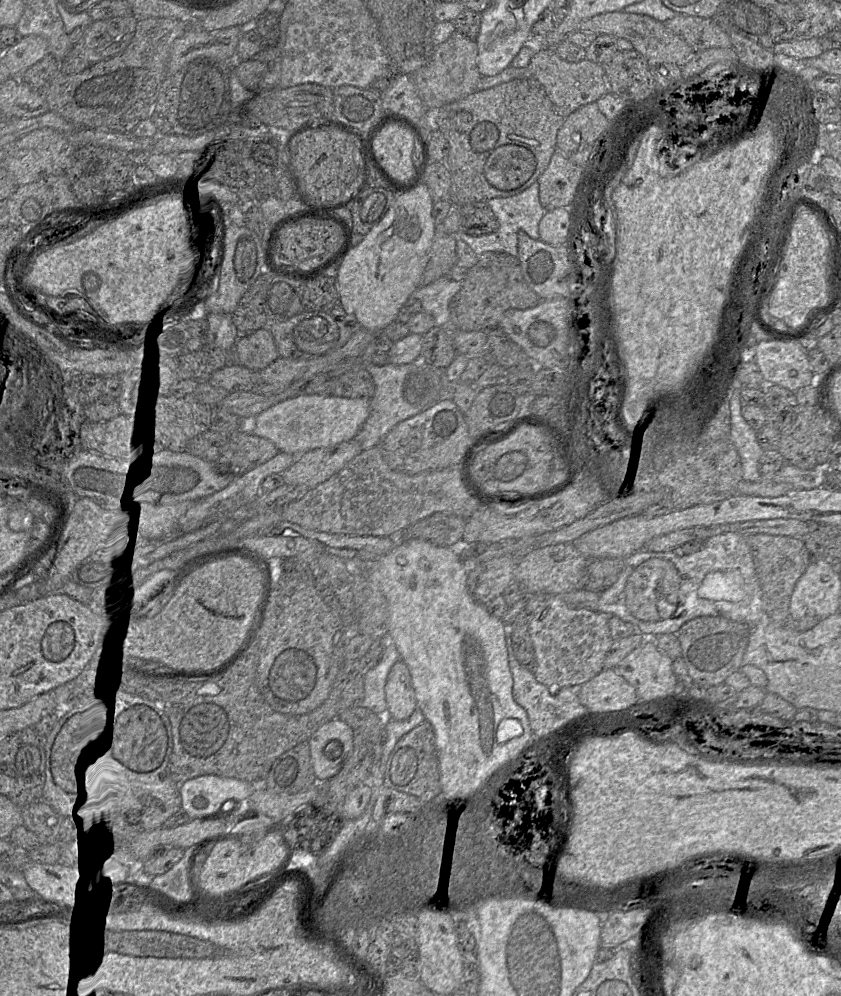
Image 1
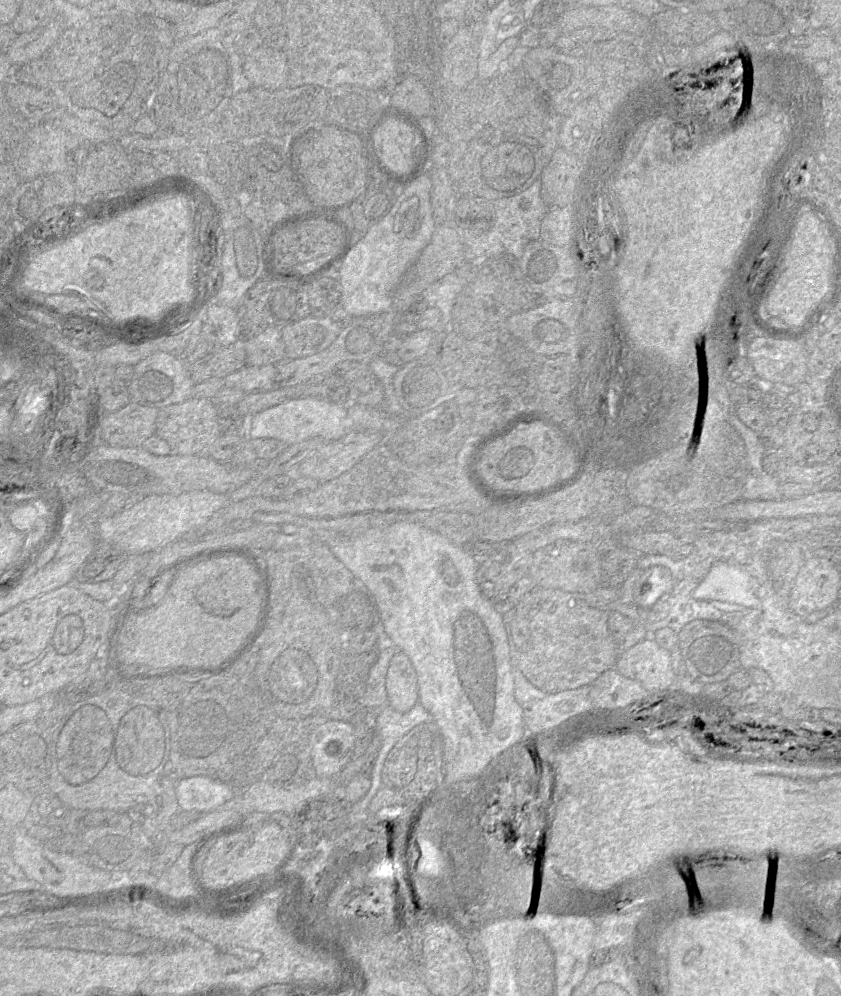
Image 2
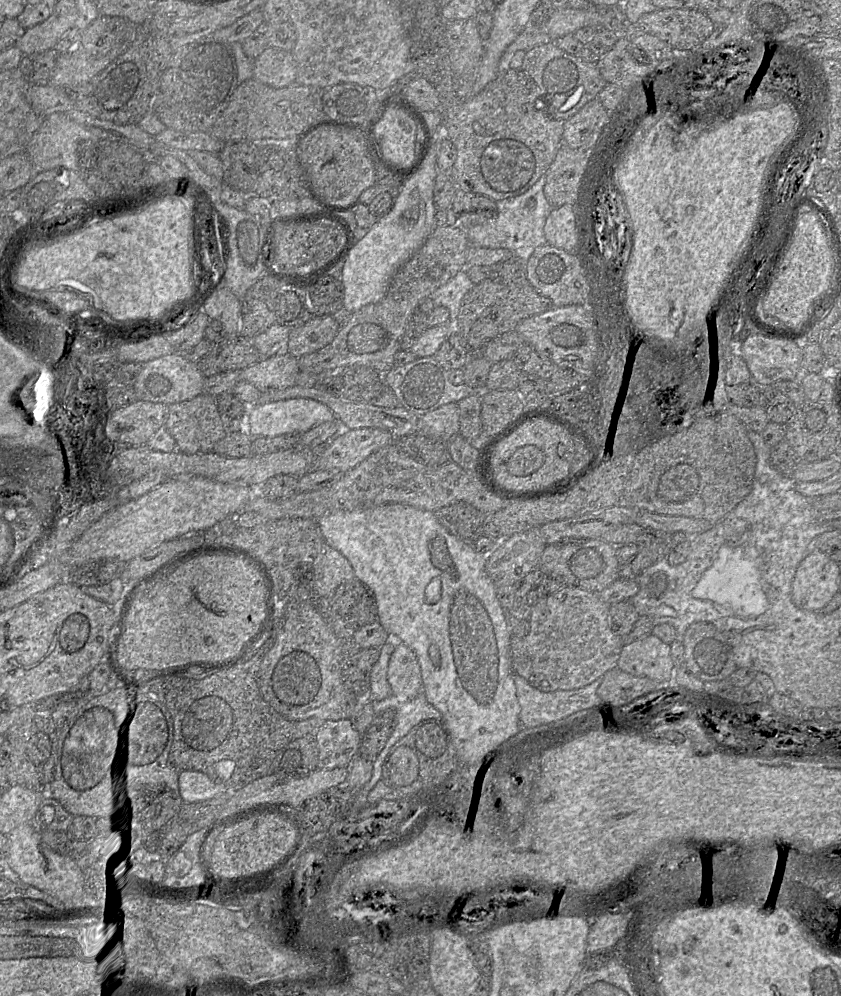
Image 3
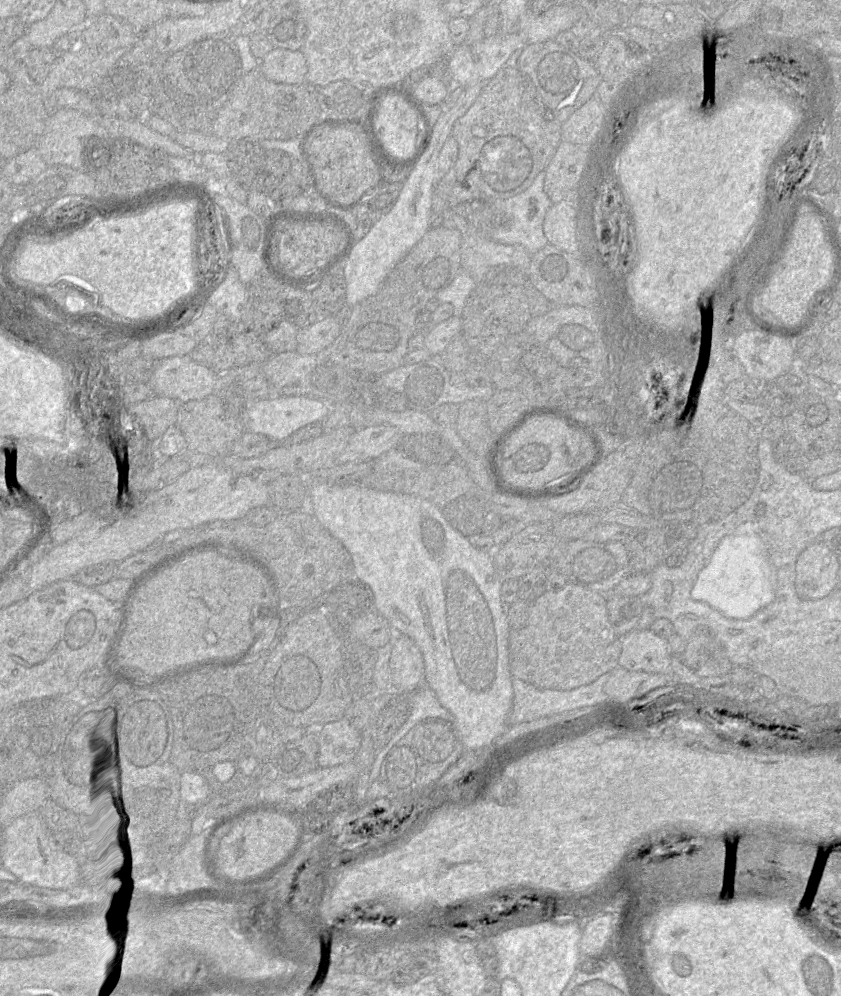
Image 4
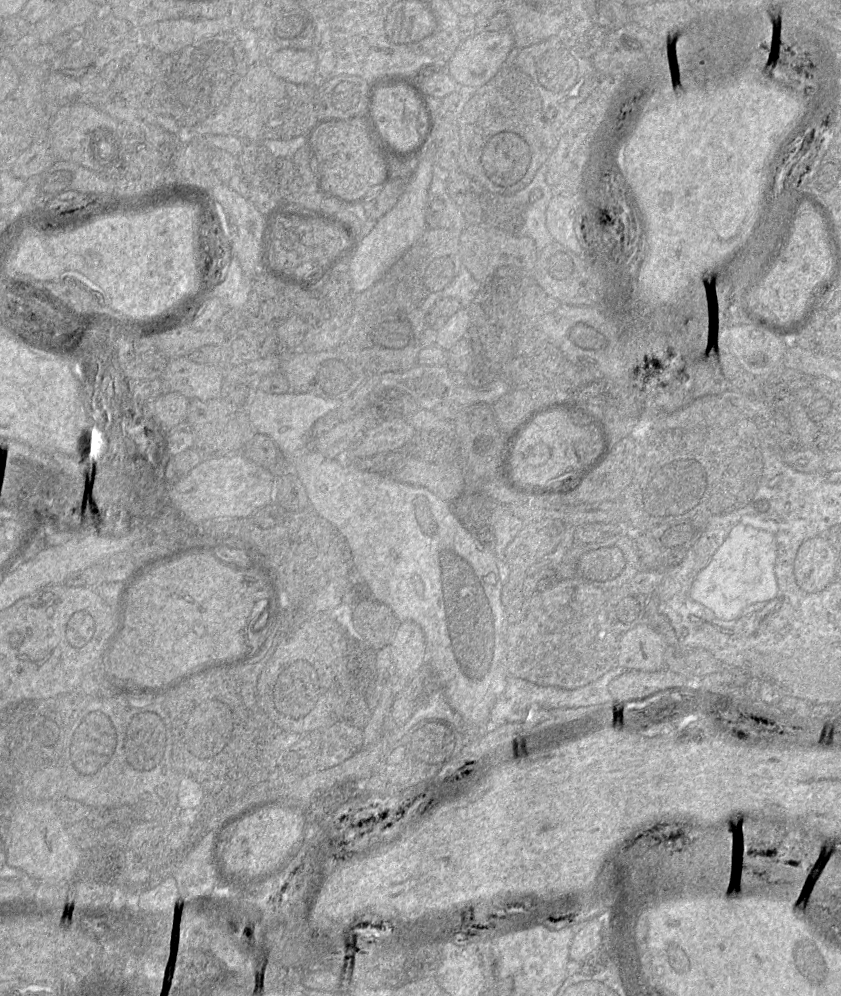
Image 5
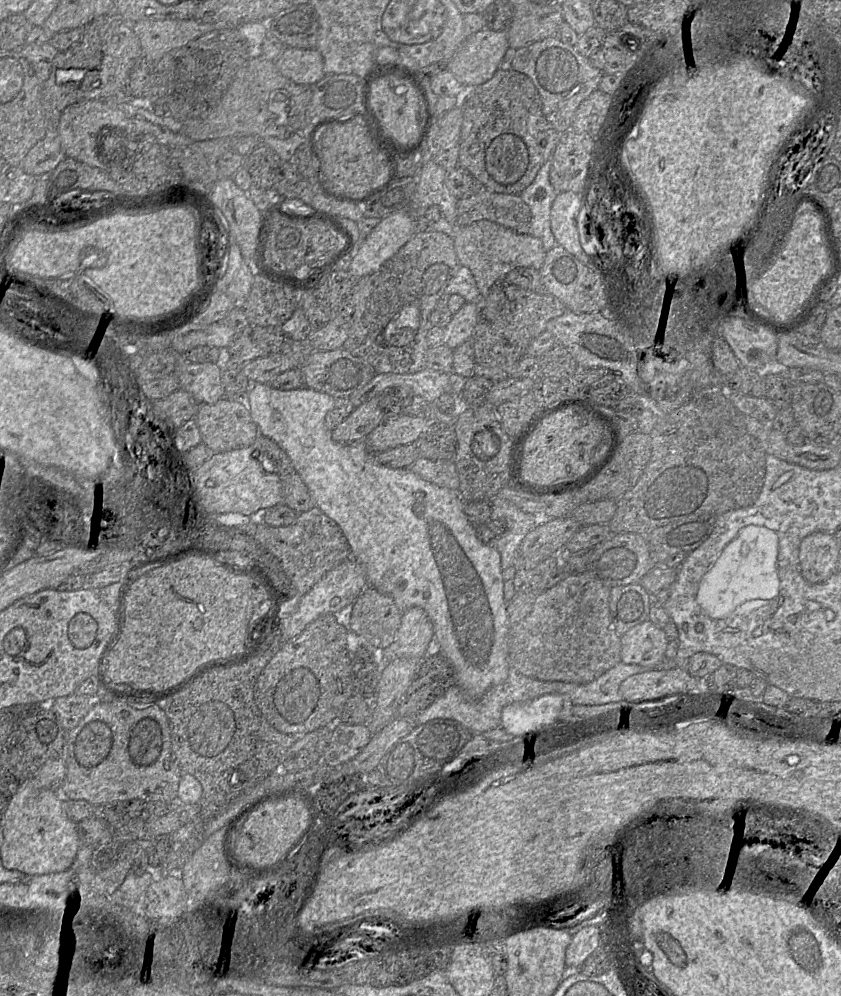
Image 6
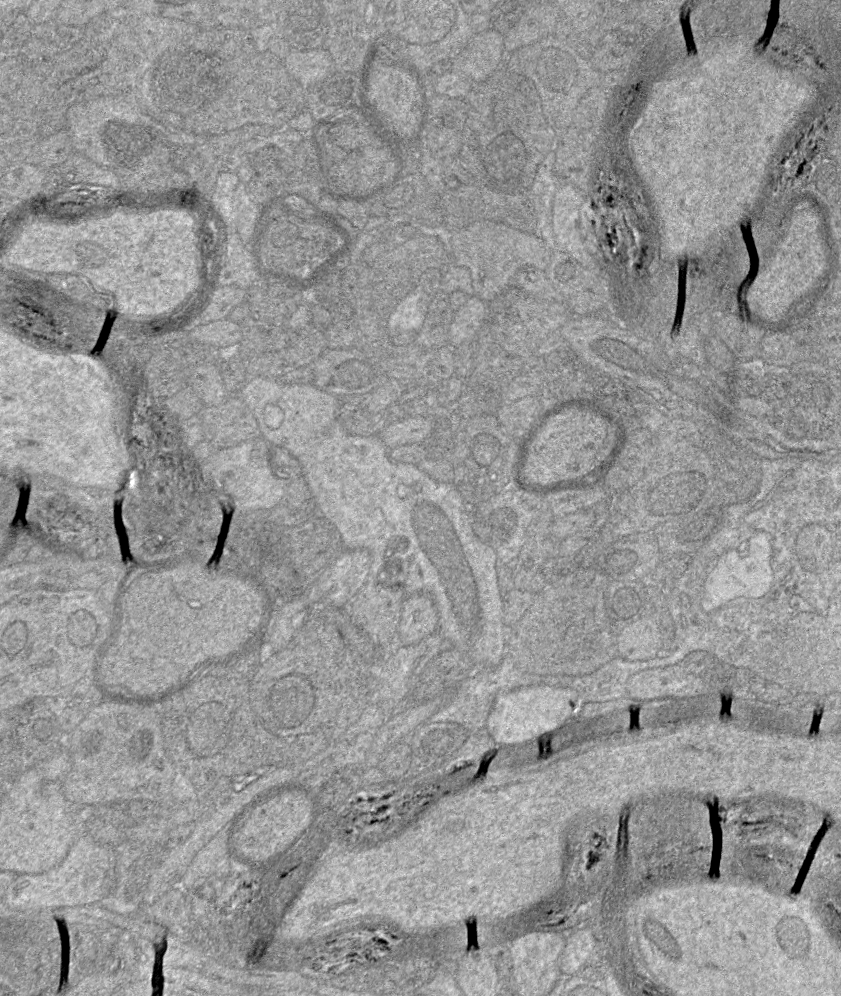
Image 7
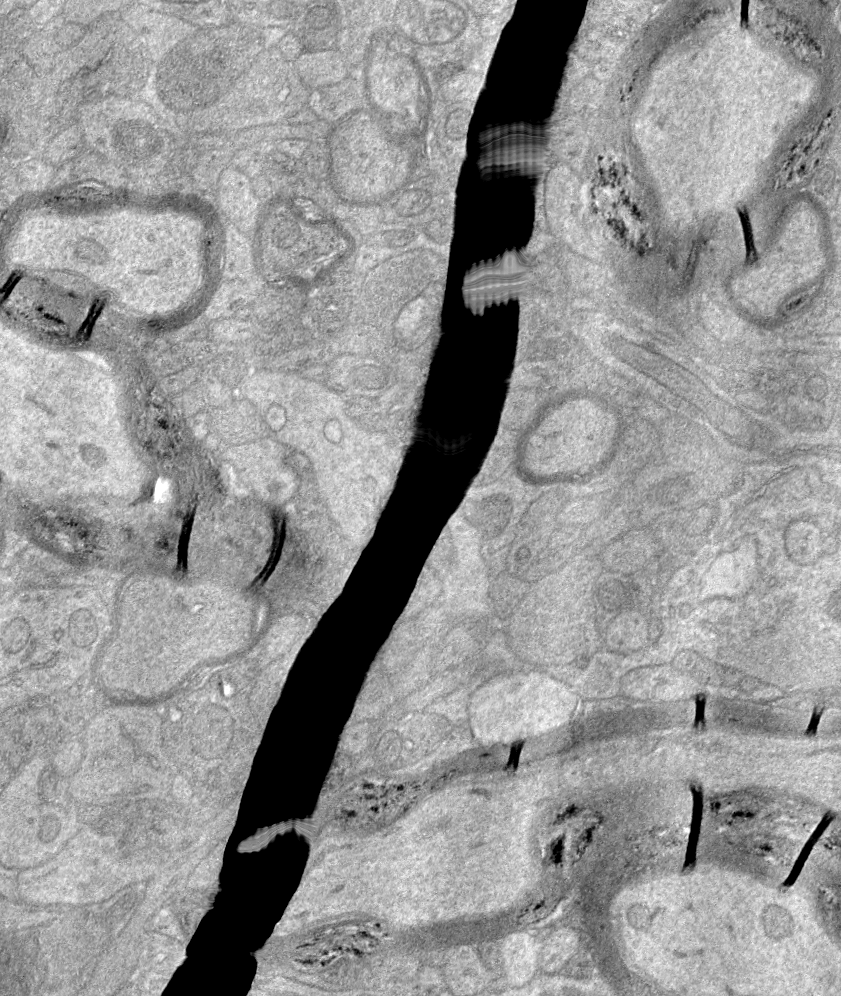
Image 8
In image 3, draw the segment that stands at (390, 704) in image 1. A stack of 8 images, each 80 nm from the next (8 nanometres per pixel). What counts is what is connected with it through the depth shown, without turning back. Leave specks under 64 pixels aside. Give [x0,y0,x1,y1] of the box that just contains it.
[388,642,422,699]

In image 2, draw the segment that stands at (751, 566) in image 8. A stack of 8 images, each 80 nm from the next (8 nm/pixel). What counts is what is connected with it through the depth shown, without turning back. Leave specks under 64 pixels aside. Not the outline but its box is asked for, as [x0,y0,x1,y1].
[692,562,760,608]

